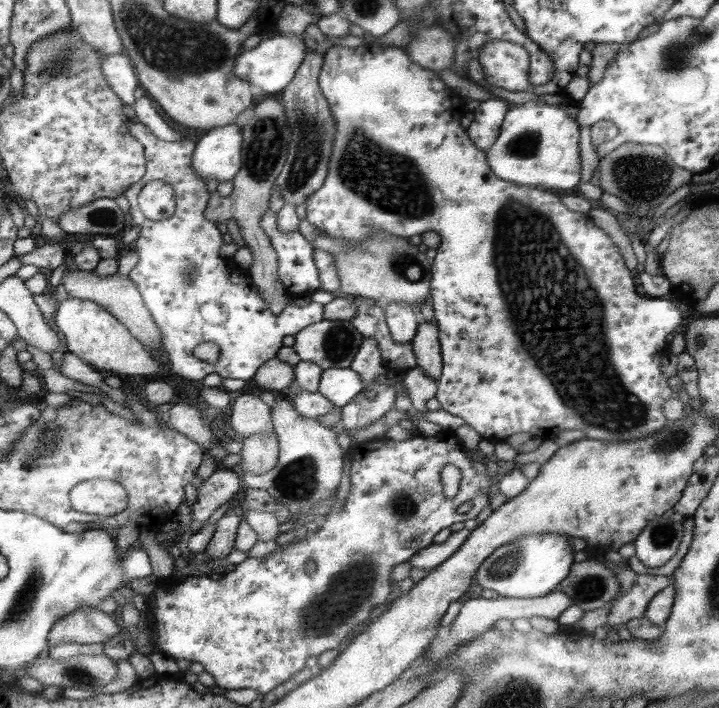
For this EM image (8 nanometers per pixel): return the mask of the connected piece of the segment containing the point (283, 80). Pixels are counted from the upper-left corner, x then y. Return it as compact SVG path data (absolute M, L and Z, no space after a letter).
M264 35L261 43L256 47L241 52L235 58L233 73L254 86L260 86L266 94L276 94L276 92L282 92L295 78L306 50L302 35Z

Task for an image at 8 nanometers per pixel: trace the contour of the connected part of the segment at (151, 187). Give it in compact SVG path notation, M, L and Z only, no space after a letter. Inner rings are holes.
M163 180L150 181L138 195L138 207L150 220L170 218L177 209L175 190Z

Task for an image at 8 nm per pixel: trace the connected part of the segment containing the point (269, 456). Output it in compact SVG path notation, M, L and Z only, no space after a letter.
M254 434L242 441L239 452L242 461L239 463L243 472L264 474L272 470L279 457L277 436L272 434Z

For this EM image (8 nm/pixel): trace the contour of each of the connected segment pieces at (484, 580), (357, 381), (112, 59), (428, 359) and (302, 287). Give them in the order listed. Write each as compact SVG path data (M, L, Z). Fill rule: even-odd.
M529 534L497 548L476 571L475 577L484 590L494 590L506 598L538 598L550 594L571 574L574 554L563 534Z
M351 367L327 368L322 371L318 392L341 409L362 391L364 385L361 376Z
M126 53L106 55L105 57L104 72L108 84L120 96L123 103L130 106L133 106L134 102L138 102L134 98L134 92L136 92L136 86L138 86L134 67Z
M420 319L417 335L411 340L415 351L416 366L432 380L440 380L443 360L439 341L439 328L434 323Z
M270 209L261 218L261 225L278 256L279 281L284 288L292 295L311 295L320 289L311 241L299 230L280 232L277 213Z

